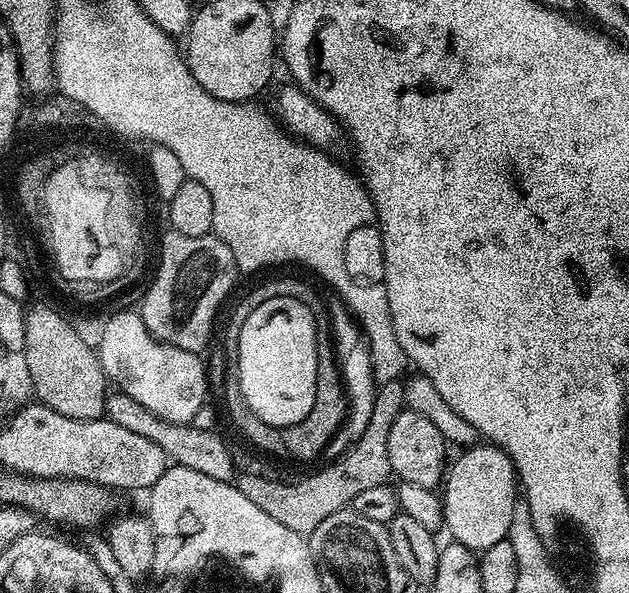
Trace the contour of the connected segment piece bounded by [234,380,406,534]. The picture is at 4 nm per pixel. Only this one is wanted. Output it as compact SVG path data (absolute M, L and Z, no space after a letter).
M400 380L379 385L374 398L374 410L371 411L370 422L366 430L336 460L325 463L325 468L317 470L313 476L297 479L291 484L286 482L270 482L267 478L254 478L243 474L235 477L236 488L258 506L258 510L270 514L274 522L282 522L291 532L311 534L315 528L322 526L330 514L338 514L347 509L357 494L362 490L371 490L379 484L389 483L392 476L390 466L390 450L386 442L390 439L390 430L394 427L394 418L405 411L404 384Z

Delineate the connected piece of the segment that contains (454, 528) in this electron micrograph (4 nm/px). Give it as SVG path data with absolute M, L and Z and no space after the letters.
M477 442L465 447L456 461L451 461L442 481L444 528L455 543L473 550L494 546L494 542L508 539L510 526L518 517L518 477L503 450L491 442Z

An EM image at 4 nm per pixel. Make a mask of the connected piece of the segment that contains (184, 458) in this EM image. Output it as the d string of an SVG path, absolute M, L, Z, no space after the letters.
M119 390L109 391L107 398L104 400L104 410L107 419L118 422L125 430L131 430L133 434L142 434L142 438L150 438L168 455L169 461L173 465L190 470L198 470L198 474L206 474L207 477L218 480L231 481L234 476L234 465L232 463L232 454L230 451L229 441L224 441L219 436L219 431L198 430L193 424L175 424L166 422L158 418L142 402L134 402L130 394Z

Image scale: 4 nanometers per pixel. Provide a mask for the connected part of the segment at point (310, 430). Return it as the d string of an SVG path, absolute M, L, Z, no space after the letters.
M284 276L281 280L268 280L265 284L257 286L253 292L248 292L236 304L236 309L232 312L233 329L239 330L246 322L246 318L258 307L263 300L269 300L275 296L294 296L301 300L310 310L310 314L316 323L316 353L318 354L318 370L316 371L316 393L314 394L314 406L310 406L310 414L302 418L302 422L292 424L283 429L285 453L293 461L312 460L319 457L324 448L345 424L349 414L349 400L345 392L344 379L341 376L341 365L338 363L336 346L333 343L331 318L327 314L327 307L319 291L314 290L308 284L303 284L300 280L291 280Z

